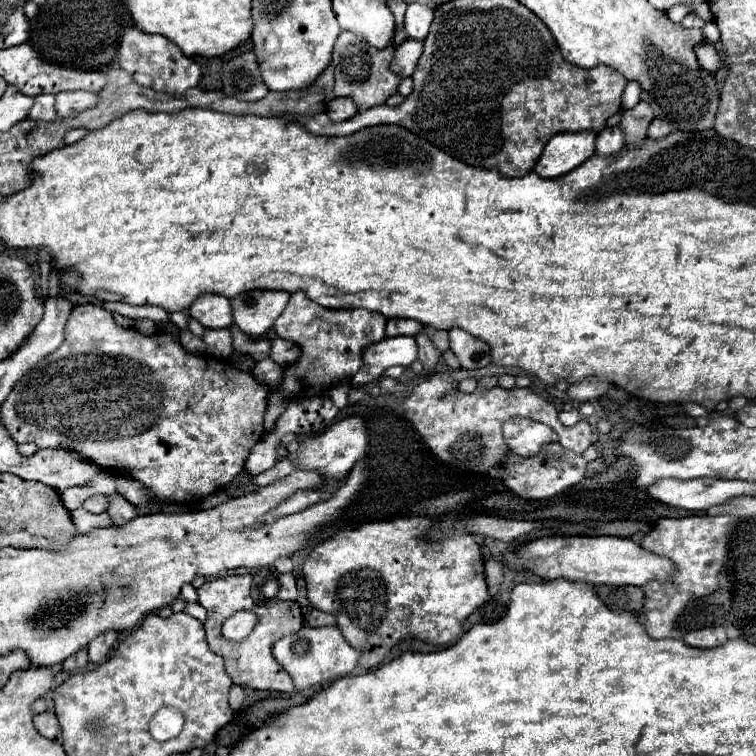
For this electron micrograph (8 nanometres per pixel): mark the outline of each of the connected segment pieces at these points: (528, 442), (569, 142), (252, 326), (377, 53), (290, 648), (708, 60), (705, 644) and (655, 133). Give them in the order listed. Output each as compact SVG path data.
M511 418L503 424L503 438L511 452L519 456L535 456L543 444L555 442L557 434L531 418Z
M561 132L555 134L535 164L535 174L541 178L563 176L595 154L595 134L591 132Z
M251 290L231 298L235 324L249 336L263 336L285 310L289 296L289 292Z
M341 32L337 42L335 42L333 60L331 60L331 66L335 70L333 94L337 98L341 98L341 96L351 98L357 104L359 112L365 112L373 106L385 104L389 96L397 94L397 88L403 80L403 78L399 78L399 74L391 72L393 54L395 54L395 42L393 40L387 48L371 48L371 44L367 44L363 38L355 36L353 32Z
M303 626L299 632L277 640L273 644L273 656L293 678L295 688L305 690L315 684L327 684L327 682L333 682L335 678L349 674L357 666L359 650L349 646L349 642L335 626L329 626L329 628Z
M699 42L697 46L695 46L695 54L697 54L697 60L699 60L699 64L703 66L703 68L707 68L709 72L717 72L719 70L719 66L721 66L721 58L719 58L719 54L717 54L717 50L713 48L713 44L711 42Z
M707 626L707 628L687 632L683 640L695 648L715 648L727 642L727 632L723 626Z
M655 118L649 126L649 138L653 138L653 140L661 140L663 136L667 136L671 132L673 132L673 128L667 126L665 120L659 120L659 118Z

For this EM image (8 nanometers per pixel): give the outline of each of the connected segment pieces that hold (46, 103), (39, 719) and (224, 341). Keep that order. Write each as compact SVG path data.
M43 94L43 96L35 98L35 106L31 108L29 118L33 118L33 120L59 120L59 116L55 112L55 96Z
M43 712L43 714L37 714L33 718L35 722L35 728L45 736L45 738L51 738L55 740L59 736L59 722L57 722L57 716L53 712Z
M229 328L205 330L203 342L207 344L207 354L213 358L229 358L233 352L233 336Z

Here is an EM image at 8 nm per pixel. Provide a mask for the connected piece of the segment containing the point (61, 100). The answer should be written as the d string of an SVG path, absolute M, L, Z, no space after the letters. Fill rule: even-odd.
M77 90L77 92L59 92L57 96L57 112L61 118L71 118L87 108L93 108L97 104L97 94L95 92L85 92L85 90Z

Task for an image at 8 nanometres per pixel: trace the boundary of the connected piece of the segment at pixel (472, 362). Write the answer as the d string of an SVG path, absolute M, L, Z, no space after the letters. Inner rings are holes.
M461 328L449 330L449 344L455 356L459 358L461 368L465 370L477 370L477 368L485 368L491 364L489 346Z

